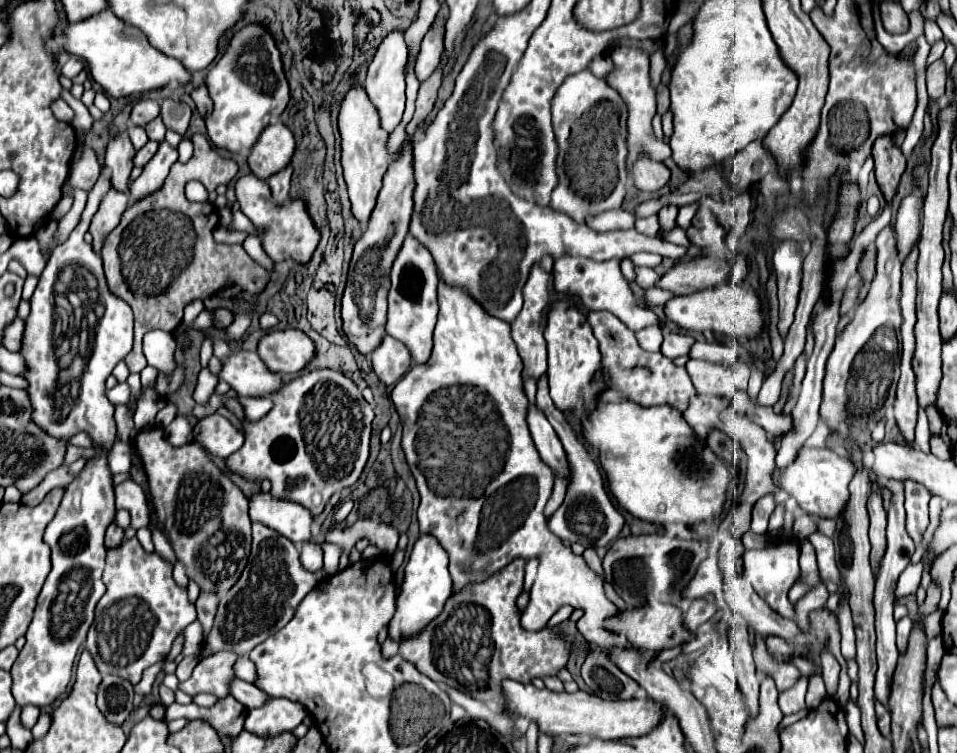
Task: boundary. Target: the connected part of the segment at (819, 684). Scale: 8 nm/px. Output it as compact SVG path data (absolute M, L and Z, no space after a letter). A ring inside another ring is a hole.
M810 676L810 688L808 688L808 694L806 694L806 706L808 708L816 708L826 696L826 688L824 688L824 682L820 676Z

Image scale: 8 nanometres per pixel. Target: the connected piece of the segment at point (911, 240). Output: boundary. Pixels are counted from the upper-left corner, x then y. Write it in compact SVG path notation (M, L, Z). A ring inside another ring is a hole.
M906 196L900 204L898 218L896 218L896 240L898 240L898 258L904 262L912 252L920 236L920 212L923 201L920 197Z

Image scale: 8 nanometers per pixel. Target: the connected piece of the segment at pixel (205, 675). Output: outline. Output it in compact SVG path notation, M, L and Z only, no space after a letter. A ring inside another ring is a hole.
M218 652L206 660L200 660L192 676L186 682L180 682L178 688L190 696L200 692L214 694L216 698L228 696L228 682L234 678L232 666L238 660L234 652Z

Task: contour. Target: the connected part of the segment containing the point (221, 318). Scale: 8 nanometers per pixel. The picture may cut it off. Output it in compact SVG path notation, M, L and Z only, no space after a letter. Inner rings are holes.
M218 308L214 312L214 328L220 328L220 330L228 328L232 324L232 320L234 320L234 314L228 308Z

